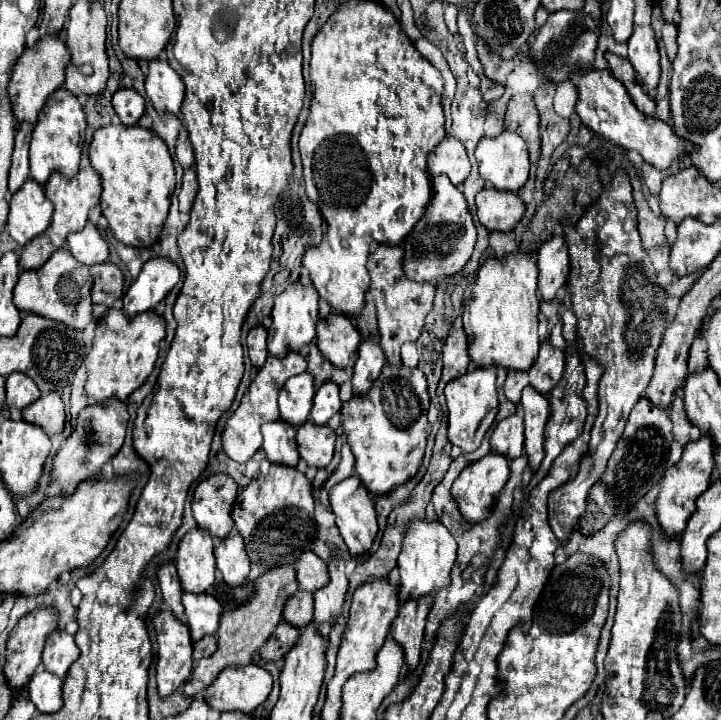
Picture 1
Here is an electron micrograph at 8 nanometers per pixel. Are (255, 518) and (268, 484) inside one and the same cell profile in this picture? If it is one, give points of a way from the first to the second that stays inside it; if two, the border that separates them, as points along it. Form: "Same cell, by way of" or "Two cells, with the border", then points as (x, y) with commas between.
Same cell, by way of (262, 501)

